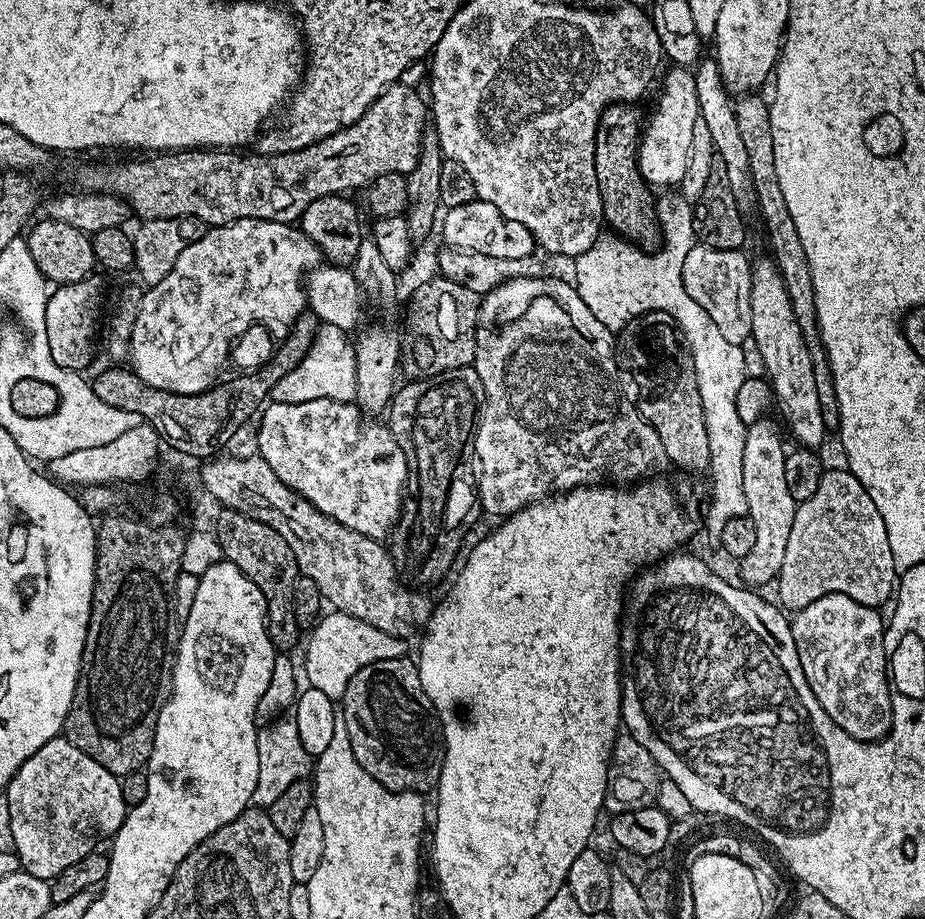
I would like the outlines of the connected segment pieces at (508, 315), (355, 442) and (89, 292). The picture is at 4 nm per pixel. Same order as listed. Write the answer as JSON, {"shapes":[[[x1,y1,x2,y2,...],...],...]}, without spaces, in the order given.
{"shapes":[[[547,275,526,276,522,279,508,280,490,290,481,297,479,308,479,322,476,323,475,346,476,359,474,367,478,378,484,387,484,406,480,409,480,425,478,426,478,450,482,470,475,477,474,484,480,491,478,504,495,518,507,518,512,513,522,510,527,504,533,504,535,500,543,500,551,497,553,493,563,494,571,488,579,488,590,484,603,485,611,482,616,486,628,486,633,482,640,482,651,468,660,468,664,464,666,449,662,446,662,438,658,438,658,430,642,418,640,411,630,401,624,399,624,393,620,390,620,382,616,371,616,354,614,351,613,329,602,326,594,313,582,301,575,285,571,281,558,278,546,278]],[[314,398,314,402,294,402,293,404,272,402,258,416,257,450,258,455,270,465,270,470,274,470,274,474,278,474,278,478,282,478,282,482,286,482,286,486,290,486,290,490,297,492,302,499,313,504,322,514,326,514,331,520,350,530,358,530,358,534,362,534,366,538,374,538,384,542,391,537,392,529,395,528,397,520,400,519,404,507,406,499,404,483,410,480,409,453,402,447,399,439,396,441,396,436,390,429,383,428,380,424,367,424,364,420,367,420,365,413,361,412,352,402,338,402,330,398]],[[96,278,62,284,51,289,45,312,46,339,50,356,66,370,83,373,96,352,96,323,100,320,100,284]]]}

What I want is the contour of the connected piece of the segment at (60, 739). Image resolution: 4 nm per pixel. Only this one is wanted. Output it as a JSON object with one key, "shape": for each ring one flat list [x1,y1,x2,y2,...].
{"shape":[[61,734,46,742,42,750,30,754,22,766,18,766,18,774,8,784,6,799,10,810,10,834,12,835,12,848,16,857,20,859,23,871,34,874,34,878,51,881,66,866,74,866,86,858,86,854,97,851,99,840,107,841,115,836,122,822,128,817,129,806,123,800,123,788,120,785,121,777,110,774,106,766,98,766,90,754,82,754,74,742]]}

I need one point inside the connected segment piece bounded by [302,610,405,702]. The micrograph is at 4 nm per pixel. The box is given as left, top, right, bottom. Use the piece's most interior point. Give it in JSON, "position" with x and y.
{"position":[339,645]}

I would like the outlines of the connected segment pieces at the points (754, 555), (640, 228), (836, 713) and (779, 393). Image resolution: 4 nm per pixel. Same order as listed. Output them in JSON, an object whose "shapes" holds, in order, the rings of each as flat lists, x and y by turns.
{"shapes":[[[761,418,747,427,745,453,742,454,742,488,745,491,747,515,754,522,757,537,753,549,738,562,739,579,751,588,772,583,779,577,783,559,786,558,787,539,794,526,796,500,787,489,785,458,786,447,768,418]],[[609,104,600,113,595,134,595,177,598,181,599,196,602,198,603,221,610,224,611,231,637,245,643,251,653,251,660,242,661,235,654,234,658,225,655,210,655,197,651,187,641,176,637,166,639,135,642,131,642,116,633,109,633,105]],[[826,594,818,602,799,609,791,617,790,623,794,634,794,646,798,650,798,662,806,682,818,698,822,710,846,734,855,740,875,742,888,735,892,726,892,689,890,687,890,652,884,649,886,644,886,620,875,608,866,606,846,594]],[[771,261,756,262,753,265,752,289,749,291,750,311,753,318,751,343,756,343,756,352,768,371,774,400,780,403,784,420,792,431,797,445,813,450,819,449,826,429,818,402,817,387,814,384,814,366,810,352,803,340,802,330,795,320,794,306,790,302,787,288]]]}

